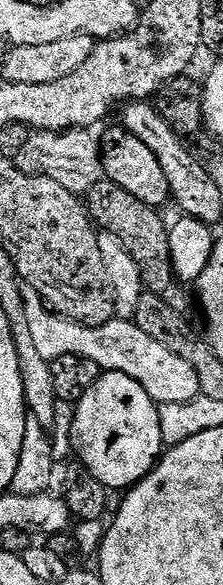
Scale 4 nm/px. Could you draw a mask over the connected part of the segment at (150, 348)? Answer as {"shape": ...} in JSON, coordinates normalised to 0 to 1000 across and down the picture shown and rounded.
{"shape":[[[229,535],[193,540],[193,545],[135,549],[117,556],[157,600],[148,605],[166,612],[220,621],[251,612],[327,607],[453,636],[574,641],[619,651],[673,684],[713,694],[816,692],[892,674],[883,641],[843,634],[834,621],[717,586],[655,576],[587,547],[507,545],[457,557],[386,559]]]}

